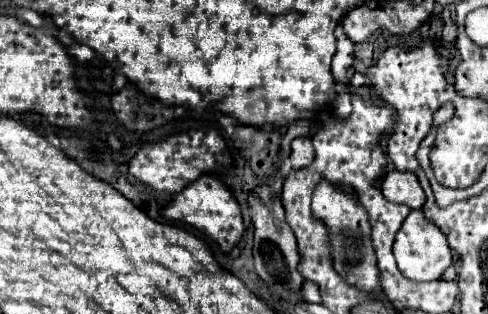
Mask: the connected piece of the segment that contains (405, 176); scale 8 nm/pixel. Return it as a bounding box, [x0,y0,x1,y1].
[381,170,425,208]

